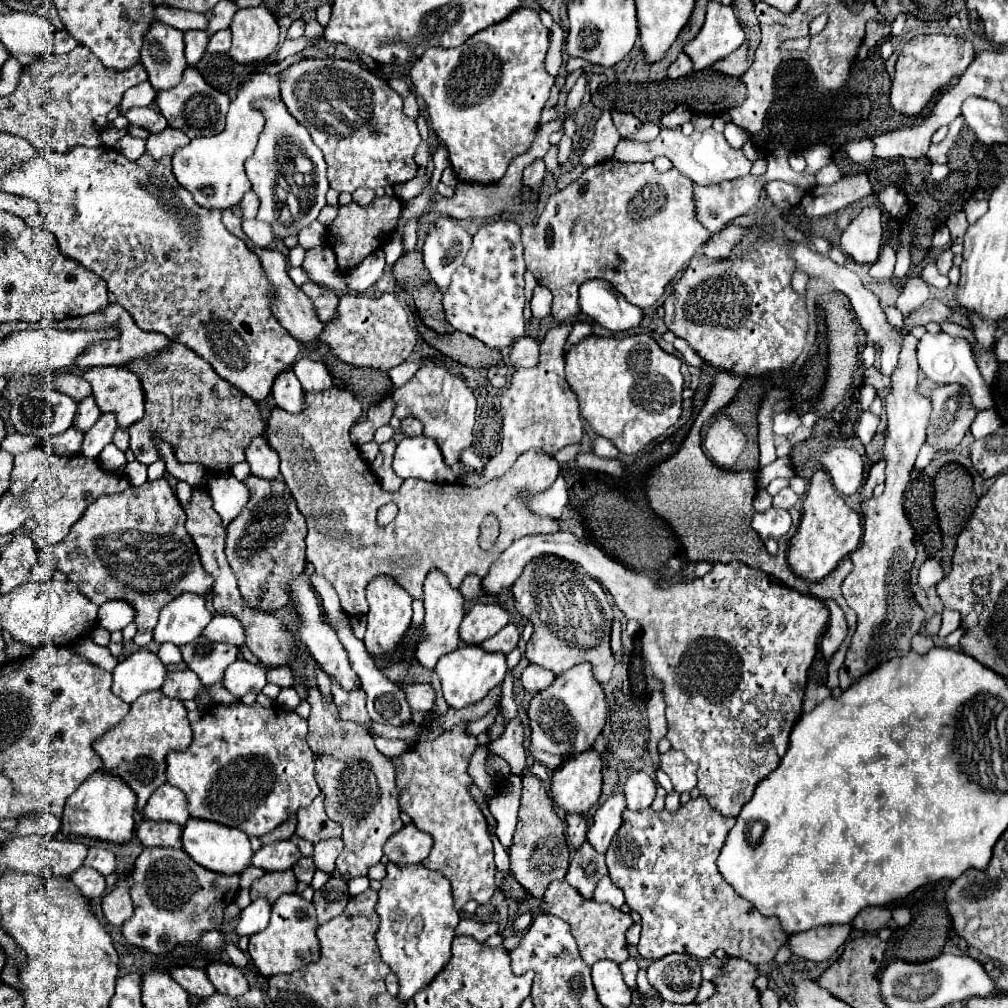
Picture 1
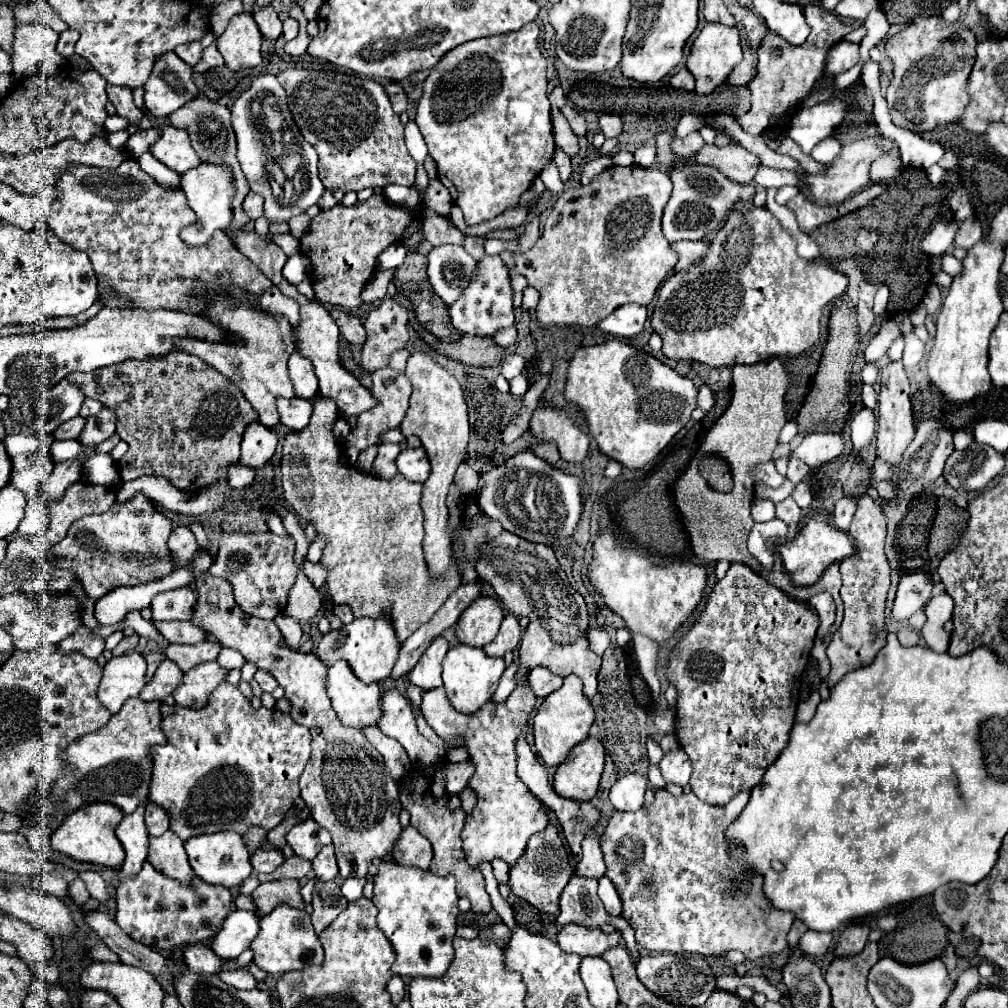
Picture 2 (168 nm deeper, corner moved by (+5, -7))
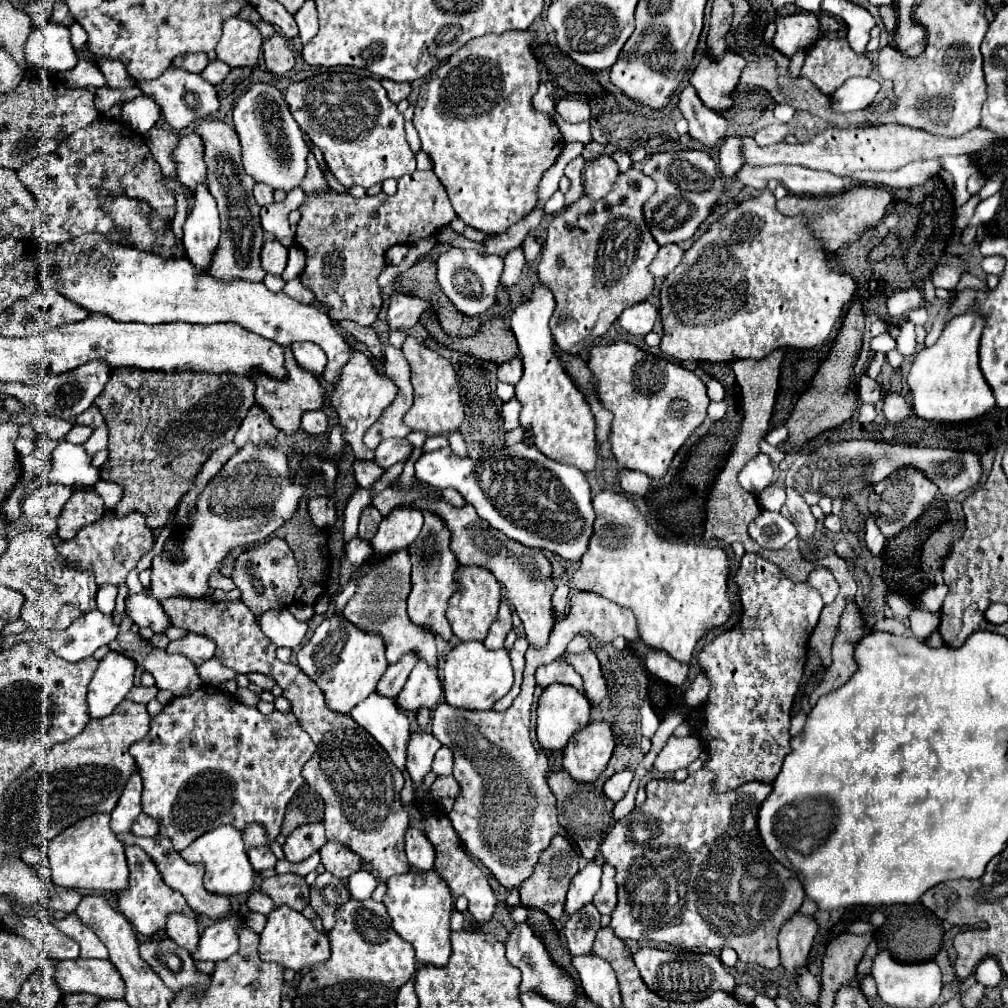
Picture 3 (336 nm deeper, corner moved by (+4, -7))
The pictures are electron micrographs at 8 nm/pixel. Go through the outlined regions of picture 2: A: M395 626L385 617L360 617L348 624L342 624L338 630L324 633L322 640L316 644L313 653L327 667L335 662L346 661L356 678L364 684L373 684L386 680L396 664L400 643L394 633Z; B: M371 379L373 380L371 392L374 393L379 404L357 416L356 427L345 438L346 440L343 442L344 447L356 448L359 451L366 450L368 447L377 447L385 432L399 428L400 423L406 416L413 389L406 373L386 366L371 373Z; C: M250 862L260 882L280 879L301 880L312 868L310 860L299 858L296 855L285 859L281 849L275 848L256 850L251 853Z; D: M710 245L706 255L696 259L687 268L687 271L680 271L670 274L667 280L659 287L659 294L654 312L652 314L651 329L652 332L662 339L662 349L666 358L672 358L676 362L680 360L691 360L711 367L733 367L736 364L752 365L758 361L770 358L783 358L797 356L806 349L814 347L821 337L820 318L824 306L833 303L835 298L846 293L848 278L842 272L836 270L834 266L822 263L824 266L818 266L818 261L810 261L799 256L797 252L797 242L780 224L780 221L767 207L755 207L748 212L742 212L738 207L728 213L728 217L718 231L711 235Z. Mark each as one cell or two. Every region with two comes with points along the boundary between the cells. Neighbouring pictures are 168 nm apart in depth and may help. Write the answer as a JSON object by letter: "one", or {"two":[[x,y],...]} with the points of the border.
{"A":"one","B":"one","C":{"two":[[284,858],[282,863],[272,871],[257,873]]},"D":"one"}

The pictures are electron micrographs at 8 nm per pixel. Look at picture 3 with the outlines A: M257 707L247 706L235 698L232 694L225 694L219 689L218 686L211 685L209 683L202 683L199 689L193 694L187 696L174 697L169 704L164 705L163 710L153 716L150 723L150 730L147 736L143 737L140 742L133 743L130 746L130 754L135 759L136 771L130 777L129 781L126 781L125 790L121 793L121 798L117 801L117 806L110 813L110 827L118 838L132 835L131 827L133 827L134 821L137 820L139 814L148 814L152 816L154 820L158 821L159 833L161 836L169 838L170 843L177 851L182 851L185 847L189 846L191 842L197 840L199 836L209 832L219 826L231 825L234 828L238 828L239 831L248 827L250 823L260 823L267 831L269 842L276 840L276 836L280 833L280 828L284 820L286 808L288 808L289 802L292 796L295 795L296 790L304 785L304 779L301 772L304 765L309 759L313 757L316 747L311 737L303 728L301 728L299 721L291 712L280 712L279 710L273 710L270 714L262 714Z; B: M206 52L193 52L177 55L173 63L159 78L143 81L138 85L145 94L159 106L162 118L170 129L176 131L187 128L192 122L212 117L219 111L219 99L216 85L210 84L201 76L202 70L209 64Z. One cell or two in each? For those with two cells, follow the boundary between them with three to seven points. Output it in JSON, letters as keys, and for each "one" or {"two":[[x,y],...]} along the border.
{"A":{"two":[[136,770],[140,776],[142,786],[140,801],[142,812]]},"B":{"two":[[172,65],[186,70],[199,73]]}}

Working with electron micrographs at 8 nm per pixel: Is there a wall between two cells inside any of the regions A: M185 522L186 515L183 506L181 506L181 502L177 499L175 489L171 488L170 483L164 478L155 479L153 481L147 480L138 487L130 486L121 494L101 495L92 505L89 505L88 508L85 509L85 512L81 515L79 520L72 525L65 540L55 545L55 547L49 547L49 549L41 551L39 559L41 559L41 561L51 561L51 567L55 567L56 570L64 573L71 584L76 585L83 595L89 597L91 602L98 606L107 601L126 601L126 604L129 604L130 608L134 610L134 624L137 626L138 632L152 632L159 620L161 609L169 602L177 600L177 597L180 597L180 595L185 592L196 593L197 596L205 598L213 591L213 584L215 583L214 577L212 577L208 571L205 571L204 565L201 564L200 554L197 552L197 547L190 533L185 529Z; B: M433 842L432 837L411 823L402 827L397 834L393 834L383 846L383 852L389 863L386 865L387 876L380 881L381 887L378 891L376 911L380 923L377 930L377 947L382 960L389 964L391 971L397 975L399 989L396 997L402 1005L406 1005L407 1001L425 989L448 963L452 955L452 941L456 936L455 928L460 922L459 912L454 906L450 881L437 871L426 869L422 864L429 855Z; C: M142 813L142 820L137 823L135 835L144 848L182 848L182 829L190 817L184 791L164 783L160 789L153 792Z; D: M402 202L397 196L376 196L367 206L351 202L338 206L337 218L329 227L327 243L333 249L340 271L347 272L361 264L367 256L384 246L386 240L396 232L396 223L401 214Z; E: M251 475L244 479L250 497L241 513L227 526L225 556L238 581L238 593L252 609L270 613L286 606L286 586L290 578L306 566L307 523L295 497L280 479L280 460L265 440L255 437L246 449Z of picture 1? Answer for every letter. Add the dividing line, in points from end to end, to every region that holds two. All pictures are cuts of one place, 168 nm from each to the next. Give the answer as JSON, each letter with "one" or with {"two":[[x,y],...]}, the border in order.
{"A":"one","B":{"two":[[389,862],[400,865],[421,864]]},"C":{"two":[[143,815],[154,820],[168,820],[182,826]]},"D":"one","E":{"two":[[251,475],[265,478],[279,479]]}}

